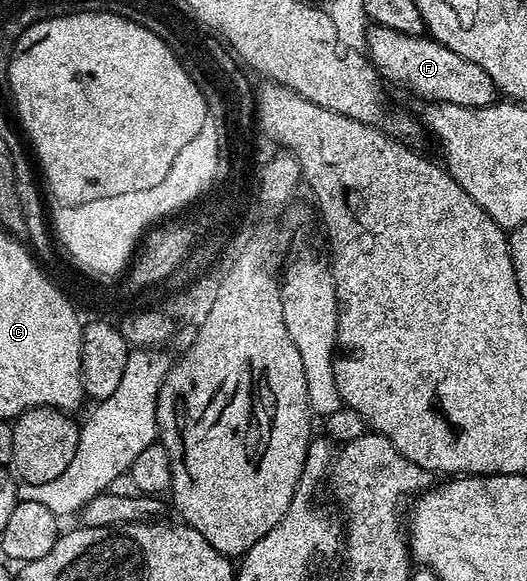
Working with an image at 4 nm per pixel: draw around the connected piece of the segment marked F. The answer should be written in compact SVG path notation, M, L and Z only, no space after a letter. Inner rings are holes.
M373 25L368 28L365 46L367 58L377 68L377 74L382 80L390 79L414 91L419 98L429 99L430 104L485 107L498 98L498 89L484 69L479 69L475 61L467 61L467 57L459 57L459 53L451 53L451 49L436 43L432 37L395 33L395 29Z

